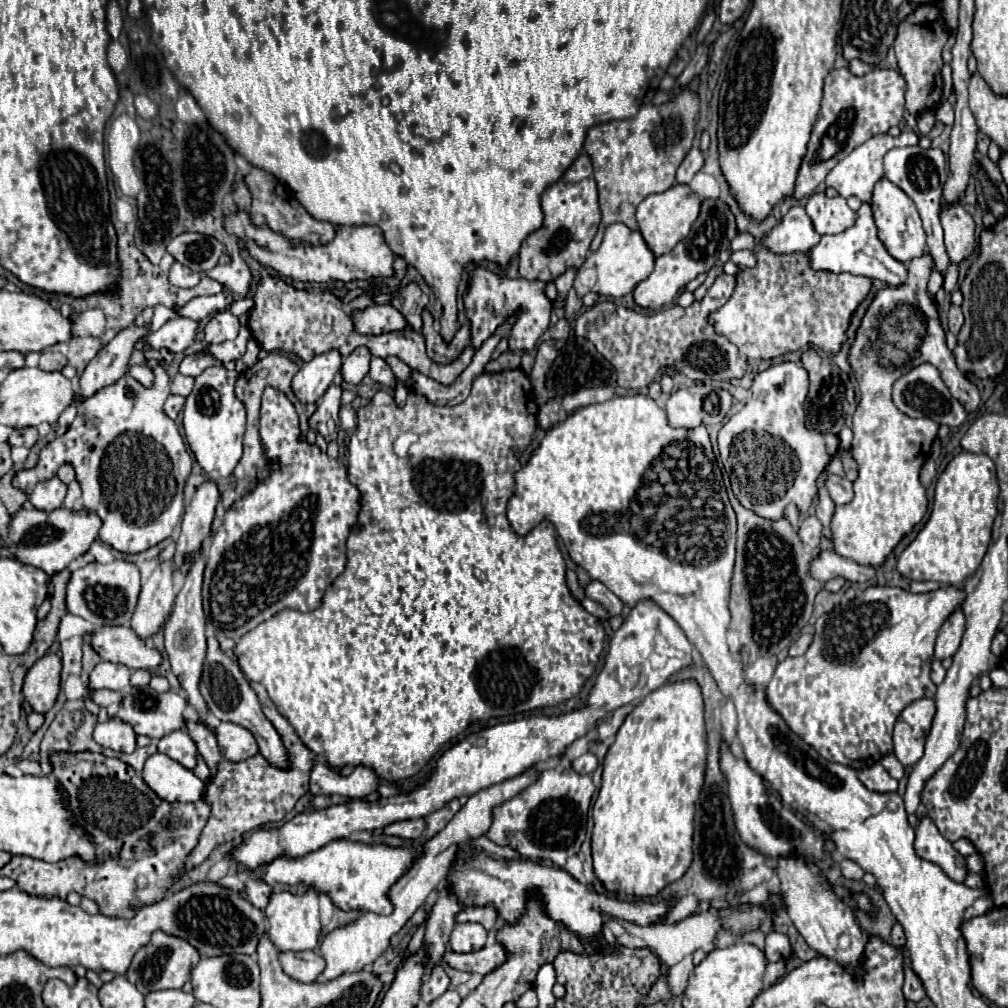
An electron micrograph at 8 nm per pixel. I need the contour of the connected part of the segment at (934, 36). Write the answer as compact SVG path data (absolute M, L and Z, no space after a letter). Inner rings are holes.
M936 4L918 6L906 20L898 26L898 36L894 42L900 74L906 80L906 110L918 116L924 110L936 110L942 96L942 48L948 40L948 30L940 22L940 10Z

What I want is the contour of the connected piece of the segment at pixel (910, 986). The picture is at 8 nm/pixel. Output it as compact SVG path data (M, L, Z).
M908 962L904 964L904 986L902 986L902 990L904 990L906 1000L910 1000L910 1002L920 1002L926 996L920 978L910 970Z

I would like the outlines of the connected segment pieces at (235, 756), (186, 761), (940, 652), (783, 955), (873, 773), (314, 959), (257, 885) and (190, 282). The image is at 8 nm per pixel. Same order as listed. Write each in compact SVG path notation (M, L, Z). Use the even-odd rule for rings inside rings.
M222 722L214 730L214 734L216 734L218 746L224 750L224 758L228 762L240 762L258 752L254 736L246 728L238 726L234 722Z
M176 730L176 732L160 738L158 740L158 752L176 760L178 764L182 764L188 770L196 768L198 748L196 748L194 740L190 740L188 732L184 732L184 730Z
M956 608L956 610L948 616L948 620L942 624L942 628L940 628L940 632L938 632L934 658L936 658L936 660L944 660L944 658L948 658L948 656L954 656L956 650L960 648L964 630L966 630L964 614L962 614L960 608Z
M780 932L766 934L766 960L778 962L778 960L794 960L794 948L790 944L790 938Z
M874 764L862 770L858 778L868 790L874 790L874 792L896 792L898 790L898 782L884 770L882 764Z
M318 950L282 952L280 962L284 972L298 982L316 982L322 974L322 968L326 968L326 962L322 960Z
M248 878L246 880L246 898L260 910L266 908L266 904L270 902L270 896L272 896L272 888L260 880L254 880L254 878Z
M178 262L172 264L168 276L170 276L170 284L180 286L180 288L194 288L200 280L198 272L192 272L190 268L186 268L184 264L178 264Z

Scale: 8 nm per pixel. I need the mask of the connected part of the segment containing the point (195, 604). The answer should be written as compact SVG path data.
M198 552L194 556L192 568L188 570L186 582L176 596L176 606L164 624L164 642L166 642L168 660L172 664L174 674L178 676L182 688L188 692L188 704L192 708L196 708L202 722L204 722L206 712L208 712L206 702L198 690L198 682L200 682L200 674L202 674L202 662L206 656L206 634L204 634L206 618L202 612L202 572L204 572L204 566L206 566L206 556L204 556L204 552Z

